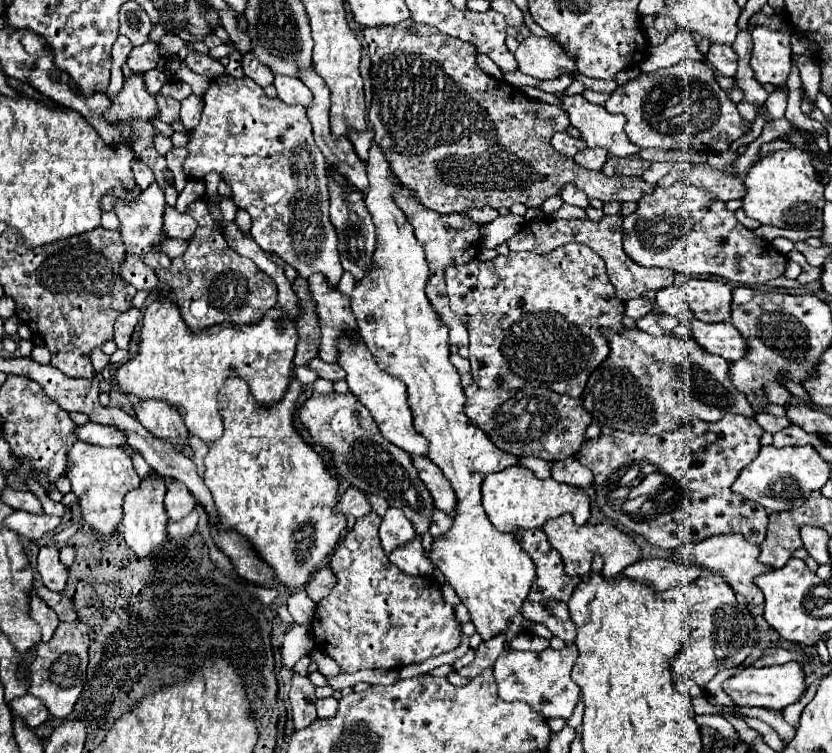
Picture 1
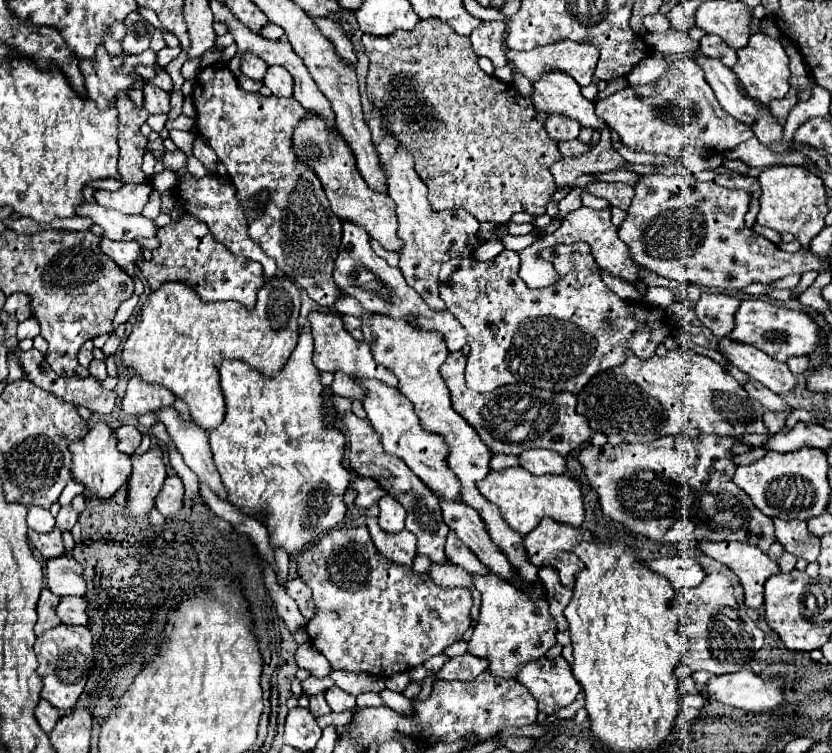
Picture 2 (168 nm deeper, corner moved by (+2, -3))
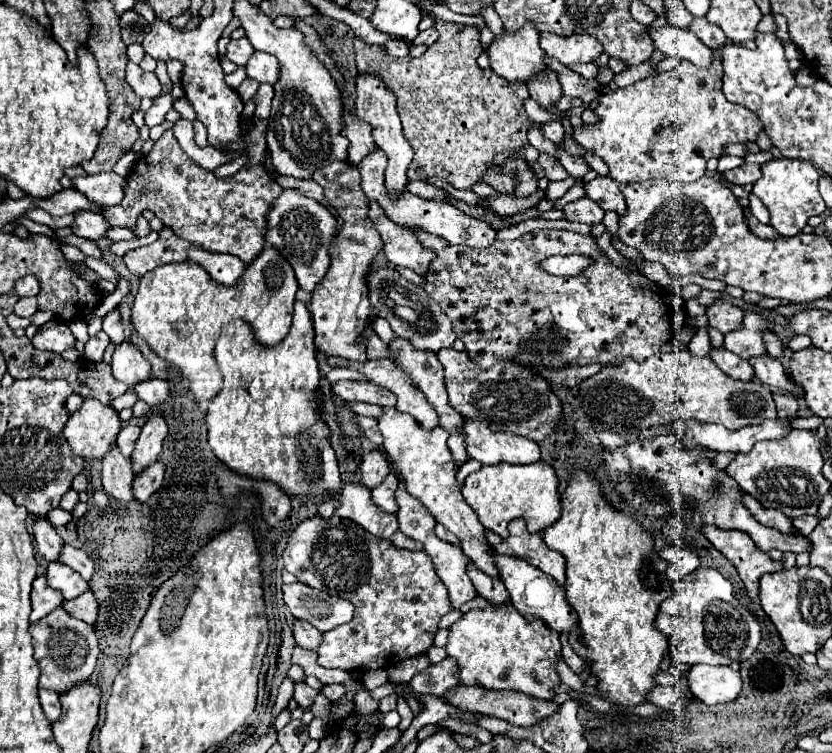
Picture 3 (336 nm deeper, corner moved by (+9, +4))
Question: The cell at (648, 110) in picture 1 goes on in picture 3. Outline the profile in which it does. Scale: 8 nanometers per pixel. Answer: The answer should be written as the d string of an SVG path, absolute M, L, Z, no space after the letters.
M714 53L708 69L700 69L690 61L682 61L674 71L640 79L624 89L602 93L598 97L598 107L594 109L600 119L594 129L572 129L570 135L582 149L598 155L610 167L610 175L618 183L646 181L652 177L686 183L696 181L704 175L708 159L722 157L726 145L756 141L758 133L762 131L762 121L756 113L726 99L722 92L722 78L722 57L718 53Z

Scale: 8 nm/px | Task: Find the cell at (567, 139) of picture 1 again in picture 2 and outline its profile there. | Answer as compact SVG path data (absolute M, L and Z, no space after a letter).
M549 114L547 122L545 122L545 130L547 130L549 138L553 138L555 142L567 142L567 140L579 138L581 126L577 126L577 122L569 120L569 118L557 118L557 114Z

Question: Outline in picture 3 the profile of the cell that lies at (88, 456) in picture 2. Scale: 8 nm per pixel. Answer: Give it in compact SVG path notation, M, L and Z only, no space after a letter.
M86 397L82 407L74 411L64 425L64 437L72 451L84 459L100 459L114 445L122 421L110 405Z

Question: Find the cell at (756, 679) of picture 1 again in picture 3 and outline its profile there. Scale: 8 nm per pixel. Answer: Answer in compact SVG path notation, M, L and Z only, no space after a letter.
M694 665L688 673L688 687L696 699L706 705L734 701L742 689L738 669Z

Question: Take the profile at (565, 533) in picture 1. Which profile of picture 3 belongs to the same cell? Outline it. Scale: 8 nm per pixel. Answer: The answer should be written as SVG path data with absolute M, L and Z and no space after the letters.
M514 519L508 527L510 535L494 547L500 555L510 555L516 559L526 559L530 565L538 567L546 575L550 575L560 587L564 587L564 559L556 551L550 551L546 543L542 543L540 533L530 533L522 519Z

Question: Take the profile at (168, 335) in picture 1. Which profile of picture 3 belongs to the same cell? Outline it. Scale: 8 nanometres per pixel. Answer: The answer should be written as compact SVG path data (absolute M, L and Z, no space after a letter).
M266 245L262 255L246 265L242 277L232 287L212 281L212 277L192 261L160 265L140 277L132 307L132 325L158 357L188 377L196 401L202 403L210 401L222 387L222 373L214 359L220 327L234 319L244 319L254 327L260 343L268 347L276 345L290 329L296 289L298 281L290 263L272 245Z

